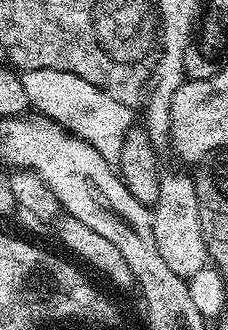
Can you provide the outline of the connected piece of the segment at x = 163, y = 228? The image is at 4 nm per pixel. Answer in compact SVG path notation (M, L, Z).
M165 171L160 178L158 202L152 208L154 242L158 242L158 254L162 254L166 266L182 277L198 274L209 263L208 247L202 234L202 222L198 214L196 182L184 172Z

